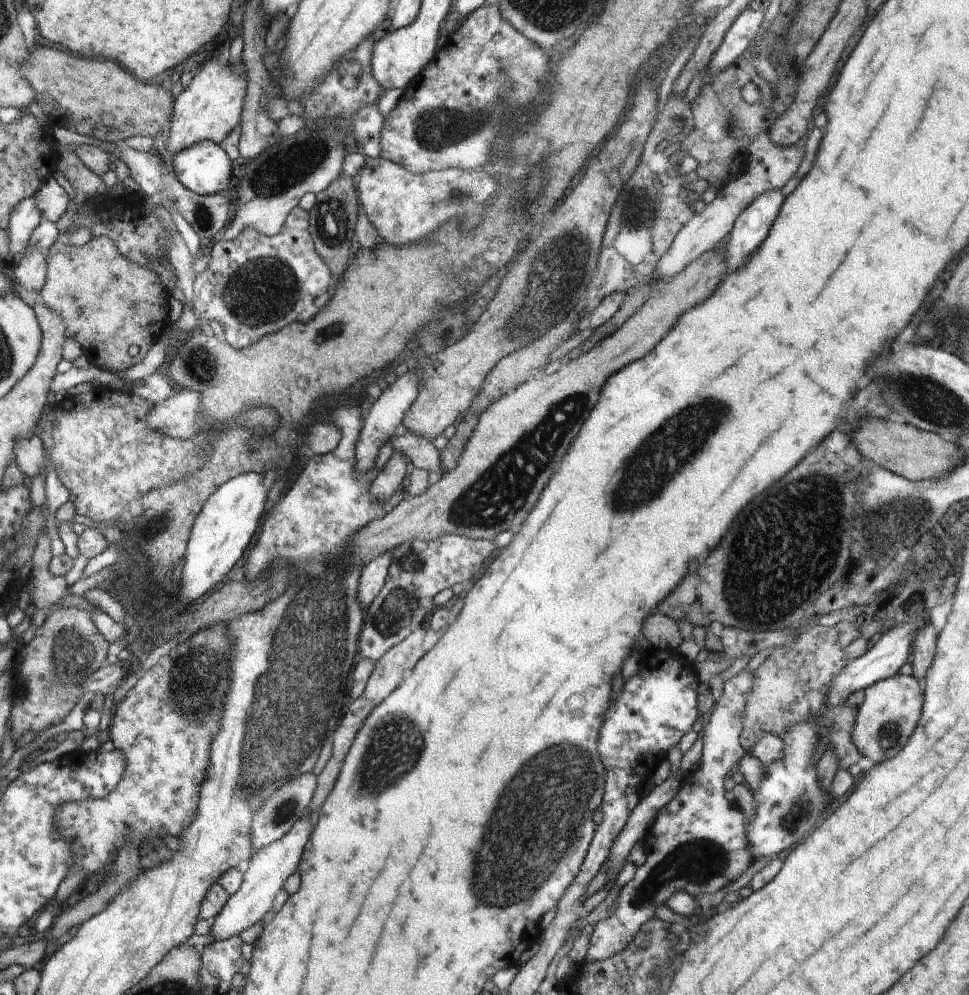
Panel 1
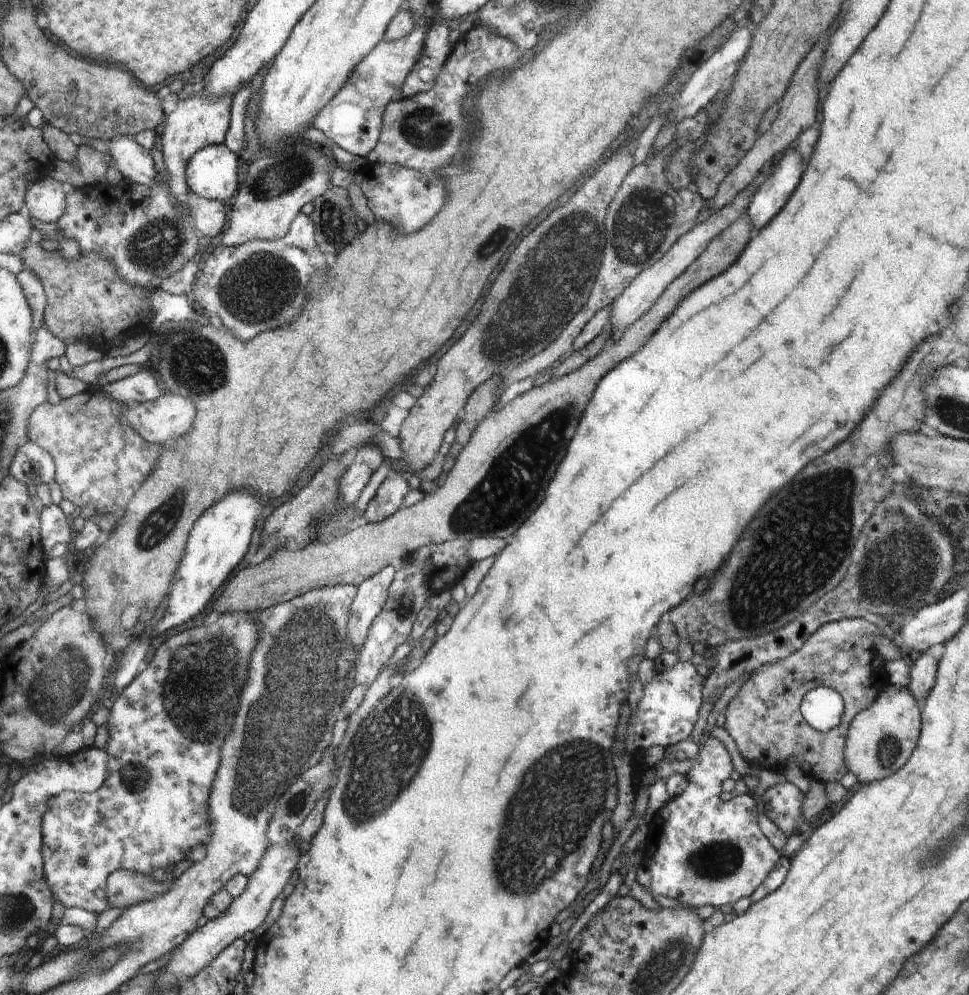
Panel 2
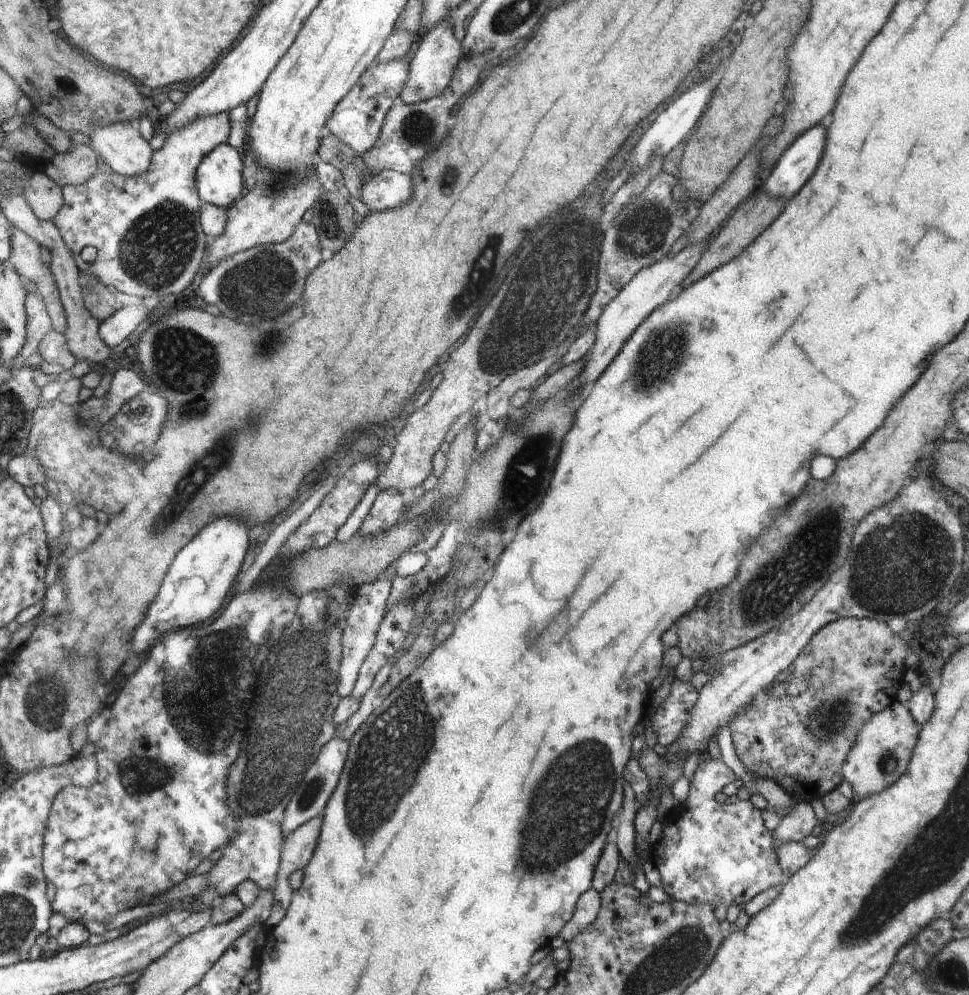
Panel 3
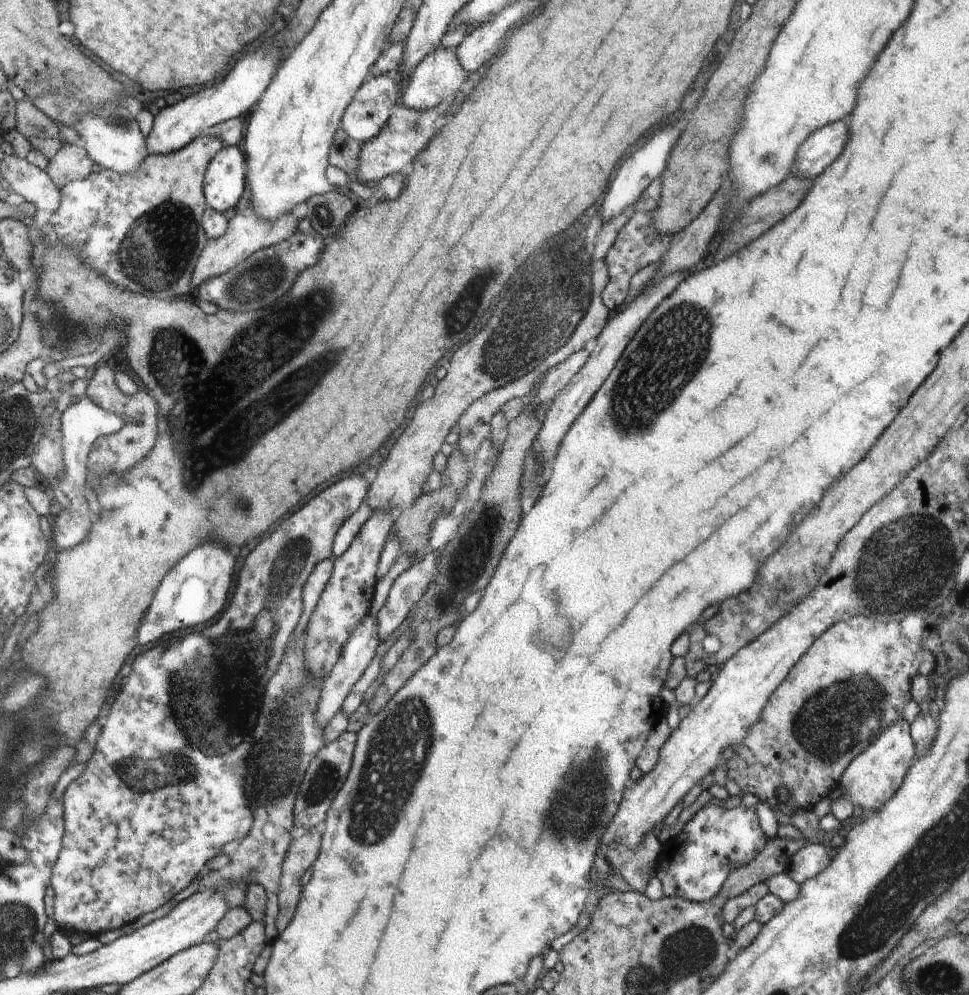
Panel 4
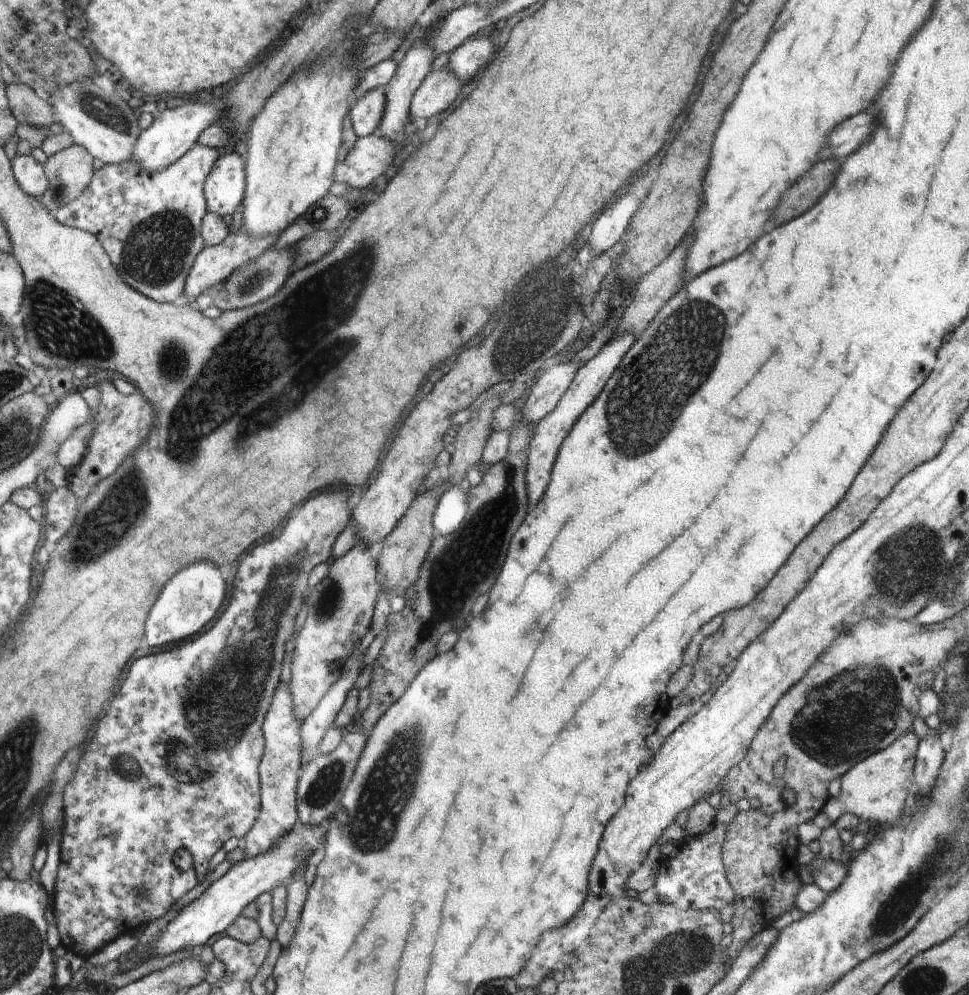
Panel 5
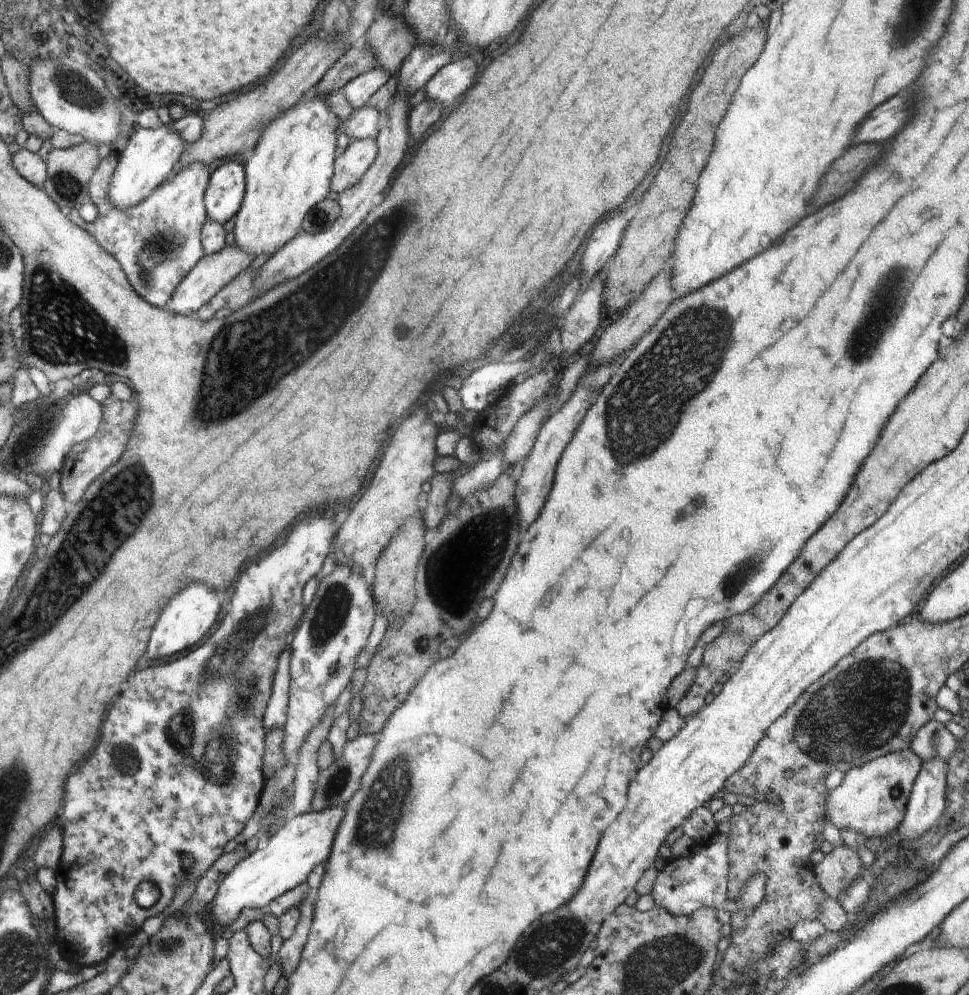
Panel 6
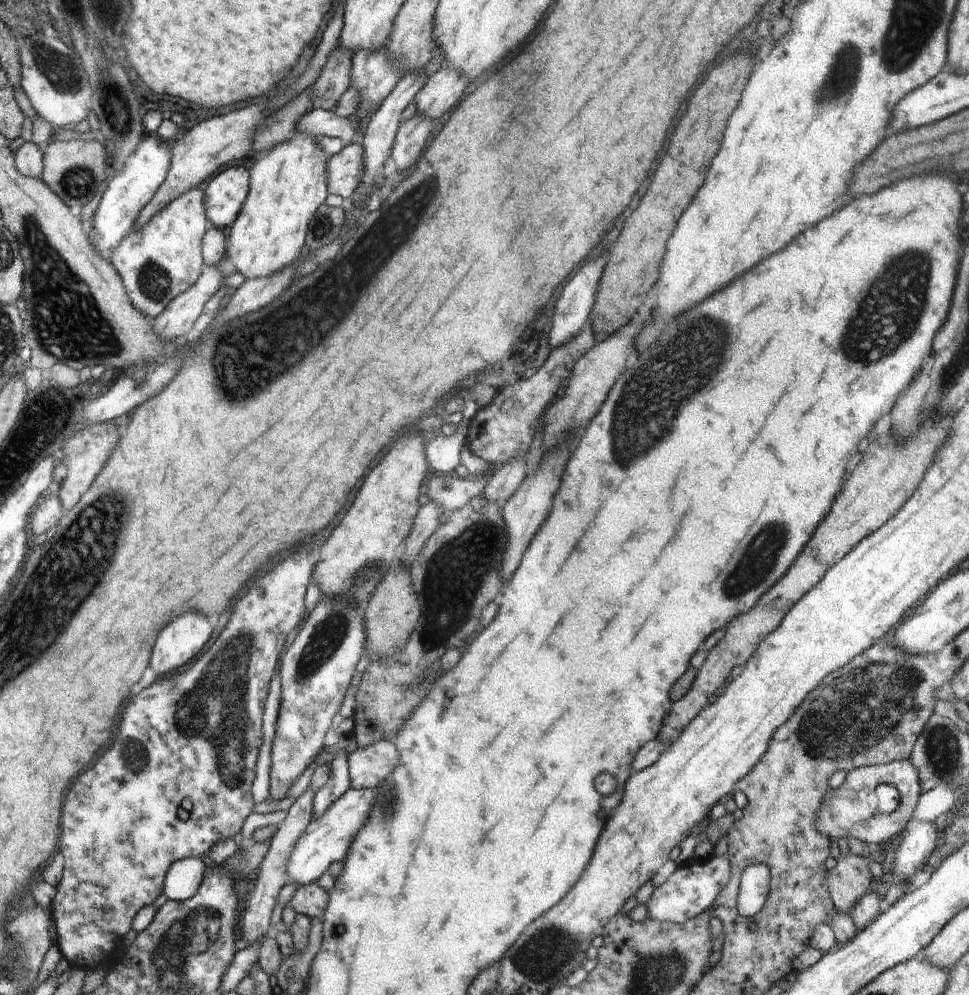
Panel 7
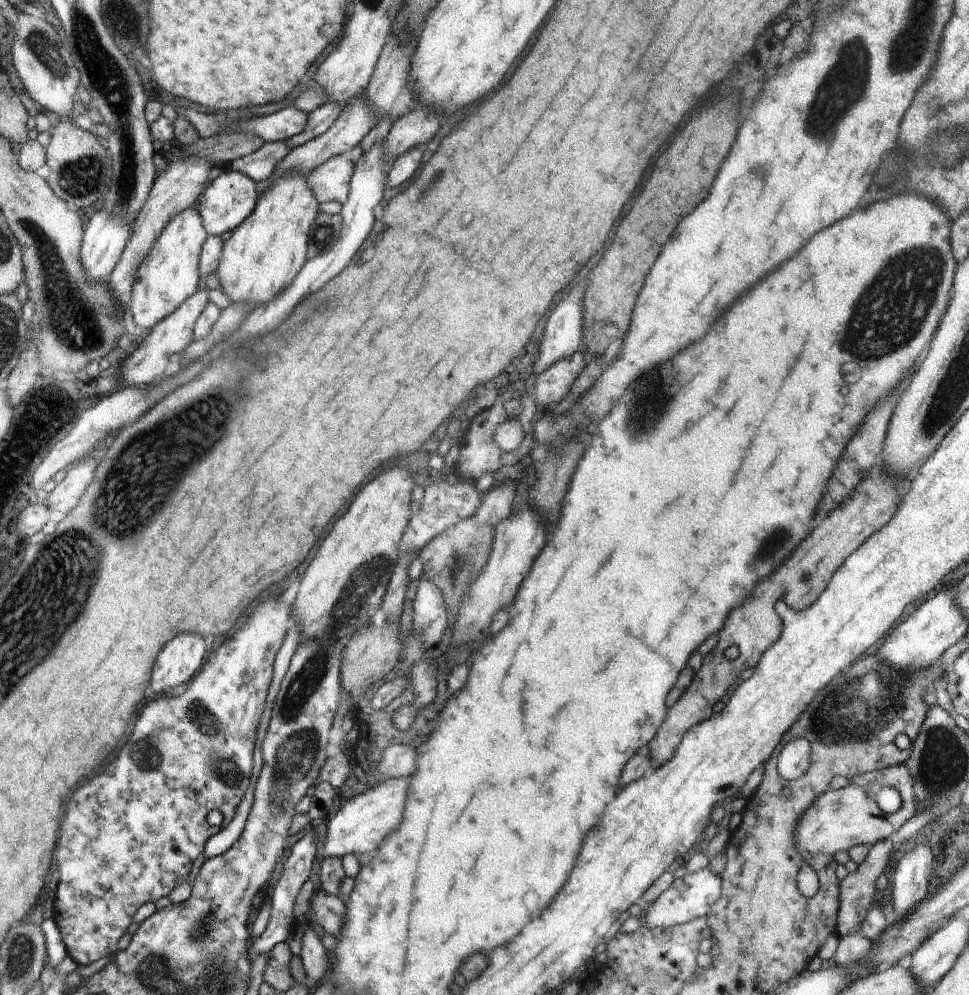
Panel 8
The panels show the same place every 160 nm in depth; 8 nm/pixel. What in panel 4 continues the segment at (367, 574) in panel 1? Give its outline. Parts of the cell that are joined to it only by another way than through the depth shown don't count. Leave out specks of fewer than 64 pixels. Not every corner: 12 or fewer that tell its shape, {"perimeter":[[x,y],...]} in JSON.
{"perimeter":[[377,620],[351,632],[342,658],[323,680],[315,715],[321,729],[375,657]]}

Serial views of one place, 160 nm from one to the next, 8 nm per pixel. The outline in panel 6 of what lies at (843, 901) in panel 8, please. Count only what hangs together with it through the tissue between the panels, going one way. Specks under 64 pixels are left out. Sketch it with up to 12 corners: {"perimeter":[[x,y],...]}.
{"perimeter":[[834,846],[814,868],[822,891],[838,899],[862,870],[857,852]]}

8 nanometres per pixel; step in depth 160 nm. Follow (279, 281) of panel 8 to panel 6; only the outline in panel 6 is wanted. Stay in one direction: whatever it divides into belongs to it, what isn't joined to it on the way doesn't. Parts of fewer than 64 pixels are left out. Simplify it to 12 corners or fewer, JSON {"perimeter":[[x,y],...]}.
{"perimeter":[[313,88],[264,131],[235,245],[274,255],[330,192],[338,118]]}

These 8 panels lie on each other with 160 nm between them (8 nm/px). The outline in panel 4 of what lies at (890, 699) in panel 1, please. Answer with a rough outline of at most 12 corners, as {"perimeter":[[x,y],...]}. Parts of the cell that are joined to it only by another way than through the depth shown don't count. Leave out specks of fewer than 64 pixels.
{"perimeter":[[896,721],[844,769],[854,808],[877,813],[916,761]]}

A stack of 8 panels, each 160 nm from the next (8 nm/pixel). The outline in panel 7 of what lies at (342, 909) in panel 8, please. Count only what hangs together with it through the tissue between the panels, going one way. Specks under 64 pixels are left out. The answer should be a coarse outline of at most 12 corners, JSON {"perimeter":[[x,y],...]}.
{"perimeter":[[314,882],[289,902],[297,913],[322,920],[328,892]]}

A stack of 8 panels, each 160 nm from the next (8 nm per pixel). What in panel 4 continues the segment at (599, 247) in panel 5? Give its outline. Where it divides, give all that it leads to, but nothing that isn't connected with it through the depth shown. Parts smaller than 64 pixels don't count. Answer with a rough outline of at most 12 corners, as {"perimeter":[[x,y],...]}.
{"perimeter":[[678,122],[656,131],[610,180],[603,224],[632,207],[666,168]]}

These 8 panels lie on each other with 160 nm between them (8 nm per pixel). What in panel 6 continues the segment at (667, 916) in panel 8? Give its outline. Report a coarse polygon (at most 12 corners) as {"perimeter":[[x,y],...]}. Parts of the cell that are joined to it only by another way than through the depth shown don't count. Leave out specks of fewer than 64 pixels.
{"perimeter":[[729,836],[670,859],[655,905],[676,917],[701,907],[732,914]]}

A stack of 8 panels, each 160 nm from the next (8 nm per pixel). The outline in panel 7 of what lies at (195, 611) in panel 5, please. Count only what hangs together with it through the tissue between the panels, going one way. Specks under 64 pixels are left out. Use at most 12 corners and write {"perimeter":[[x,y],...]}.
{"perimeter":[[182,614],[160,632],[152,670],[180,670],[200,654],[212,626]]}

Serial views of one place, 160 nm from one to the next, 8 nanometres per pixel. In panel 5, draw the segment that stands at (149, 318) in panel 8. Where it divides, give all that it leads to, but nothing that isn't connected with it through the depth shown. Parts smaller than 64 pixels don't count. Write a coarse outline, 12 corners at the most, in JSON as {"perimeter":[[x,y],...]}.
{"perimeter":[[196,143],[161,171],[105,164],[52,212],[119,275],[172,303],[202,250]]}

